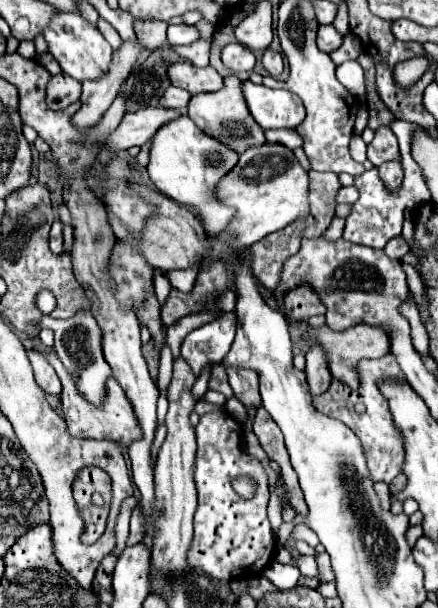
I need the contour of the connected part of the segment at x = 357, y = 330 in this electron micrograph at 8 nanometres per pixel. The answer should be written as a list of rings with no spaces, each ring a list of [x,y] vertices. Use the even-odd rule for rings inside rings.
[[[326,324],[320,328],[308,328],[302,334],[302,340],[308,342],[308,348],[312,346],[322,346],[322,350],[326,352],[328,358],[328,368],[332,372],[332,376],[344,384],[348,384],[350,388],[358,386],[358,378],[356,378],[356,366],[362,358],[380,358],[388,354],[388,338],[384,338],[384,330],[376,330],[376,326],[352,326],[346,330],[330,330]]]

